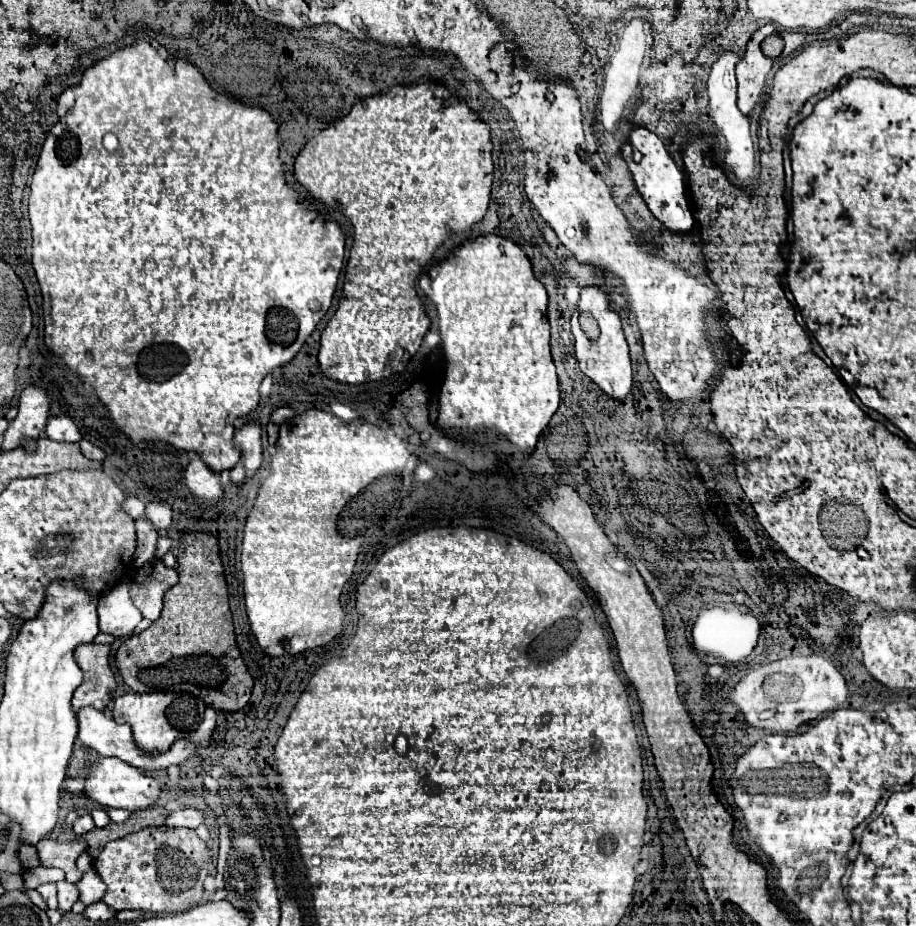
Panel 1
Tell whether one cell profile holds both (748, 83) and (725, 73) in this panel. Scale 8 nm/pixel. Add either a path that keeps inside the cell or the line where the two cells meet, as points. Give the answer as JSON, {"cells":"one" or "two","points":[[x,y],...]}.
{"cells":"two","points":[[741,57],[735,67],[738,85],[737,103],[741,113],[750,117]]}

